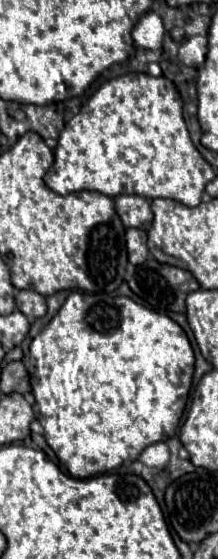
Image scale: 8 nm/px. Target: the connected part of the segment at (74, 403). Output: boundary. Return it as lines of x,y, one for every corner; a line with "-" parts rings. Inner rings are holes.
79,292
69,294
65,304
61,306
61,310
53,316
53,320
45,326
45,330
39,332
39,336
33,338
33,342
31,342
31,358
33,358
31,386
33,386
33,395
37,400
39,412
41,412
39,414
39,422
45,428
45,440
53,448
53,452
57,454
61,464
65,464
69,474
75,476
75,478
91,478
91,476
109,472
113,468
119,468
127,460
137,460
139,454
147,446
171,438
175,434
175,430
179,426
179,420
181,420
181,414
185,410
185,402
187,402
187,396
191,391
193,364
195,364
193,348
191,348
191,342
189,342
187,334
169,316
153,312
153,310
133,302
127,296
107,296
107,294
95,294
93,296
93,294
79,294

